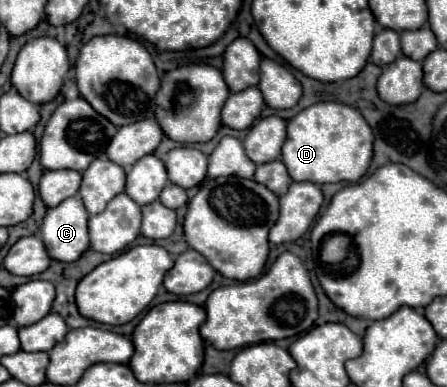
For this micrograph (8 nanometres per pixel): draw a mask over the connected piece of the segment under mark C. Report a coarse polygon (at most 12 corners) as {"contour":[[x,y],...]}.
{"contour":[[79,197],[47,211],[41,239],[51,259],[71,263],[89,247]]}

